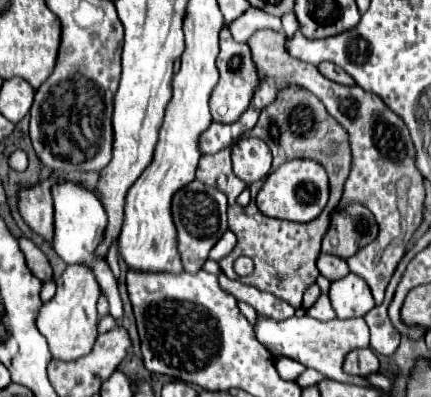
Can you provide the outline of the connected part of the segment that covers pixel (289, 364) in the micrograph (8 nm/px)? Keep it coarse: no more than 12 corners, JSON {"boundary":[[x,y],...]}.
{"boundary":[[277,358],[275,366],[285,380],[297,380],[305,366],[291,358]]}

